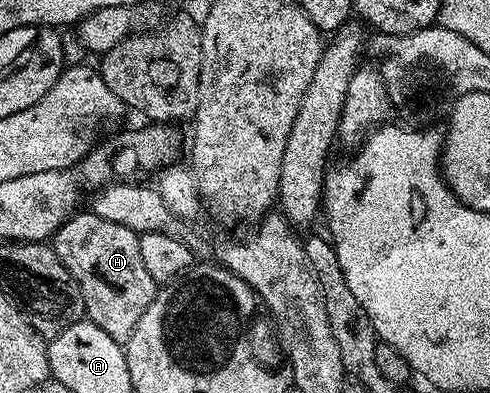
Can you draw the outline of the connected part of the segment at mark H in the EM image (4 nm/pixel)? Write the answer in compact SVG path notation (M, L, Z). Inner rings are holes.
M93 210L82 211L75 211L73 216L69 216L59 226L52 237L52 247L60 262L64 262L64 266L80 286L86 307L85 319L100 326L100 330L104 330L108 338L125 342L130 339L132 330L136 330L136 322L144 318L144 310L148 310L160 284L152 278L152 274L148 274L144 258L140 258L139 233L128 230L128 226L120 226L120 222L108 222L100 218Z

